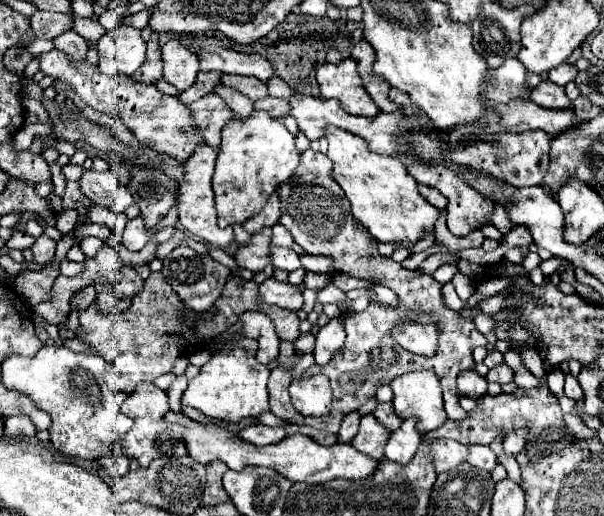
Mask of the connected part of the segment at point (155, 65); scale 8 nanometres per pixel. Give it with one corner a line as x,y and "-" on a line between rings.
155,40
147,42
146,54
147,57
145,57
145,63
141,65
141,69
137,69
133,73
133,81
153,85
157,79
161,79
163,69
160,47

